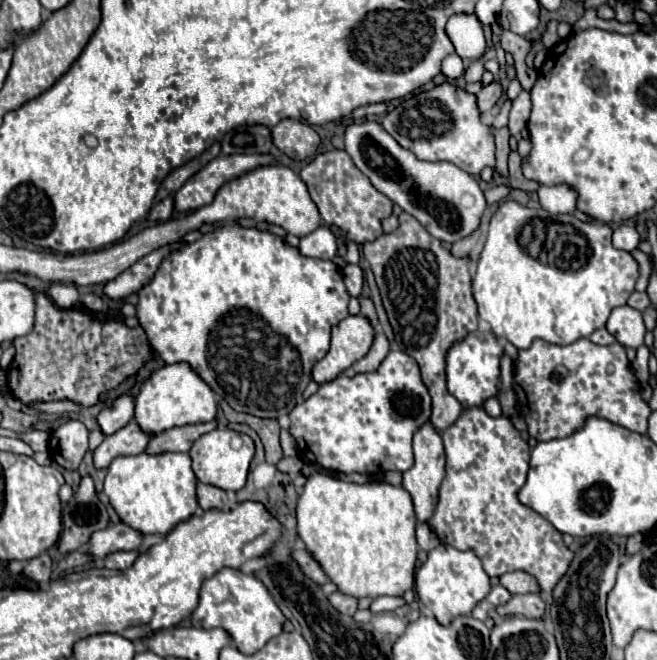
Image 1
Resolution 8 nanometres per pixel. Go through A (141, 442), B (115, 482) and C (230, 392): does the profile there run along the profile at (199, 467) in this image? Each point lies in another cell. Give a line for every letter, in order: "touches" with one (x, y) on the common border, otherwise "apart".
A: apart
B: touches (191, 467)
C: apart

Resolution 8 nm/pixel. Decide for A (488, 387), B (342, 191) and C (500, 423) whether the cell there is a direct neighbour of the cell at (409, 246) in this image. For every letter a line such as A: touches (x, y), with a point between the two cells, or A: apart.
A: touches (445, 367)
B: touches (372, 240)
C: touches (454, 422)

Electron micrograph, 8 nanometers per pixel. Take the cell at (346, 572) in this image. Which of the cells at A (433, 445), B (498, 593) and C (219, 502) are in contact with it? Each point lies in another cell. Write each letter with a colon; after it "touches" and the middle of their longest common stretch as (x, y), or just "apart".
A: touches (412, 502)
B: apart
C: apart

